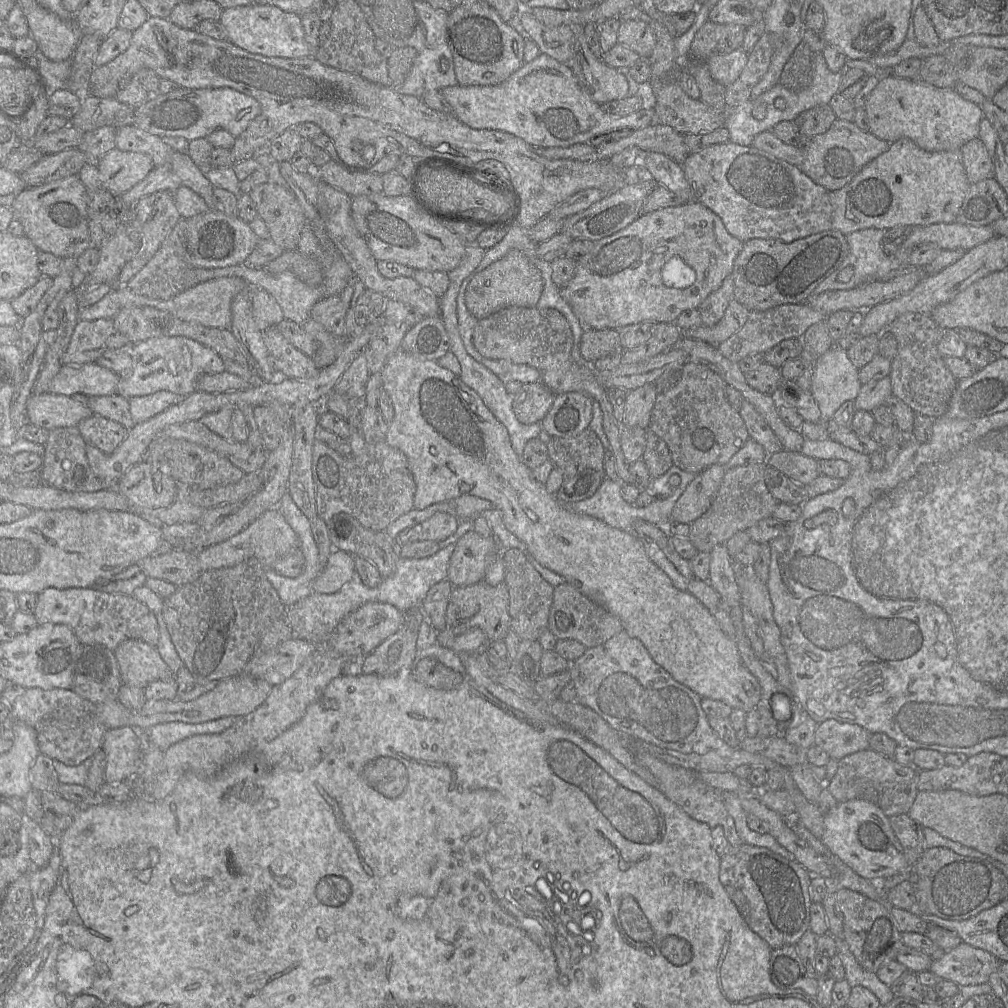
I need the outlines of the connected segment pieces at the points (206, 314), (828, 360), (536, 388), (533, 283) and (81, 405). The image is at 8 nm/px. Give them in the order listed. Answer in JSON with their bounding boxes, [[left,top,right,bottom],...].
[[171,276,252,329],[800,343,862,440],[512,382,555,424],[465,249,543,320],[26,392,92,430]]

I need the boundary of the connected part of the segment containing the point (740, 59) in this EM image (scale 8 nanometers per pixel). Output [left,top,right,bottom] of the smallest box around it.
[706,47,748,87]

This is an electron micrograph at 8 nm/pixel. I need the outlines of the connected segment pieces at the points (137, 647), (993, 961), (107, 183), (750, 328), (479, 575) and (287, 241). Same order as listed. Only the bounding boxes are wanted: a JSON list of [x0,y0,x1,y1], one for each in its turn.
[[114,640,175,689],[929,942,1000,987],[97,148,154,197],[716,303,826,362],[447,531,500,587],[249,182,307,251]]

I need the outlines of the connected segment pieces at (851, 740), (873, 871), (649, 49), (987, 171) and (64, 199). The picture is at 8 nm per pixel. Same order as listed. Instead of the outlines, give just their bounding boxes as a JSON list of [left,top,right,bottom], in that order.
[[814,719,870,761],[820,800,909,881],[617,21,656,60],[960,137,995,184],[10,175,90,258]]

